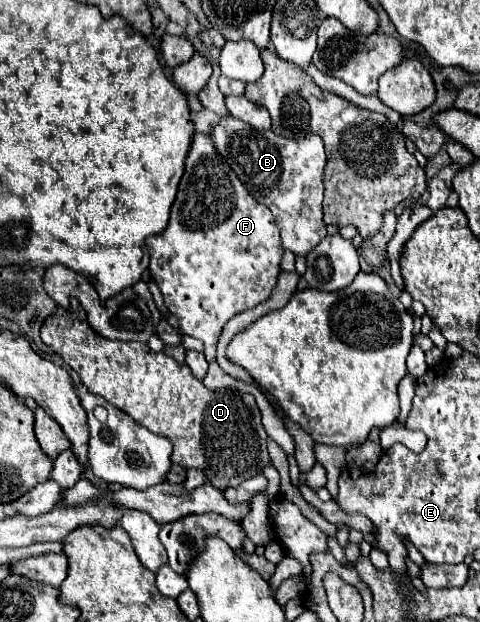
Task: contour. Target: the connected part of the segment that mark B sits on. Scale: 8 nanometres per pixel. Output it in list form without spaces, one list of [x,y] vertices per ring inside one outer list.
[[[223,117],[221,123],[211,129],[211,135],[221,157],[229,161],[241,183],[259,203],[269,207],[275,215],[283,247],[293,251],[295,255],[309,255],[327,235],[321,211],[321,177],[325,167],[325,149],[321,137],[309,135],[309,141],[285,139],[277,137],[271,129],[259,131],[245,125],[243,121],[235,121],[233,117]]]

